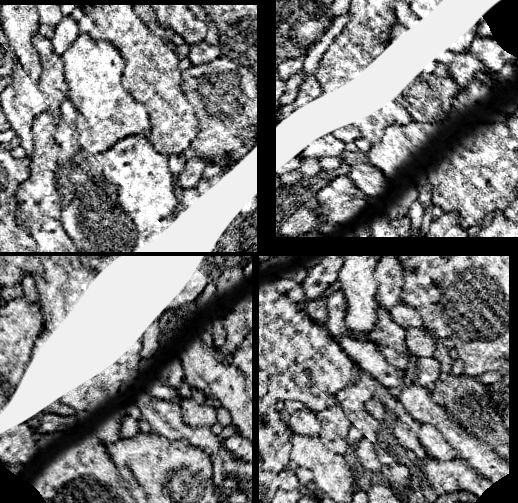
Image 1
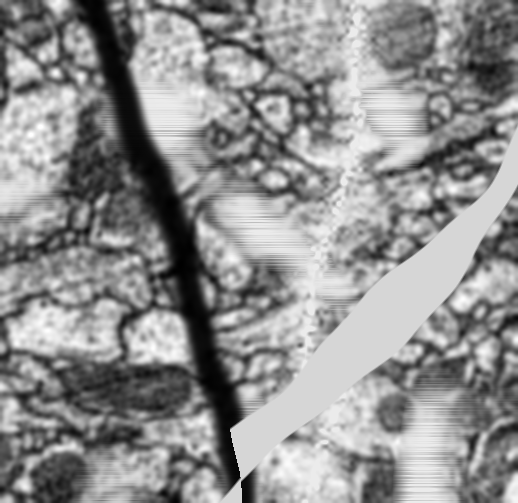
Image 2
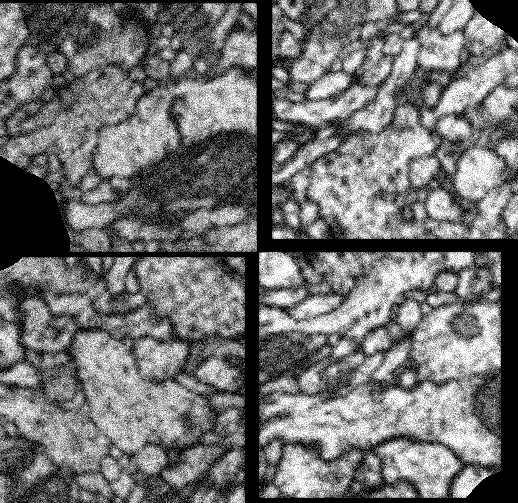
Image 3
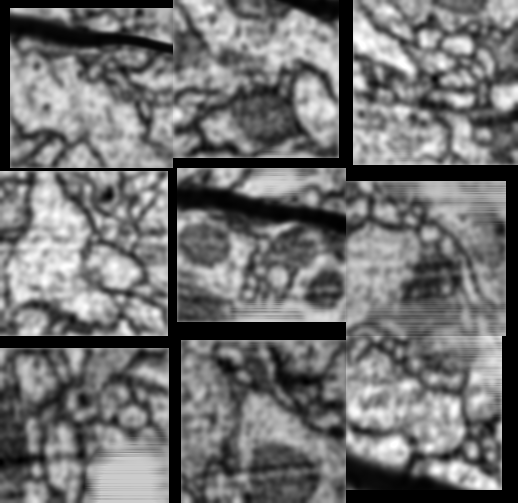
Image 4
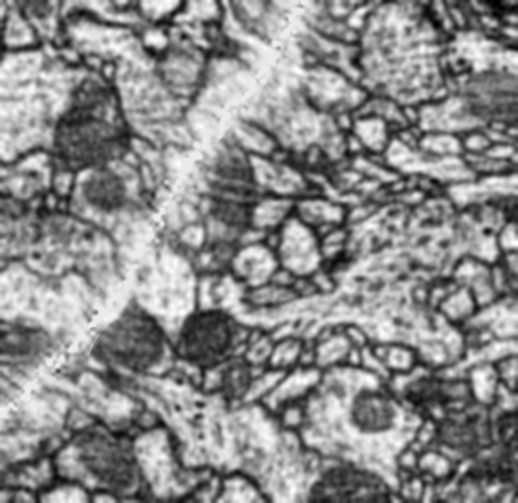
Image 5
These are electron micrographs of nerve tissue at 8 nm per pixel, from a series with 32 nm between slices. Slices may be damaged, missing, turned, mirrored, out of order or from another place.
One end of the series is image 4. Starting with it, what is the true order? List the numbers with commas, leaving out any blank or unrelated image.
4, 1, 2, 5, 3

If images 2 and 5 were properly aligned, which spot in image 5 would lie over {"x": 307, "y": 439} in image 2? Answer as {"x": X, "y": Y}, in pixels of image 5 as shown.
{"x": 274, "y": 408}

